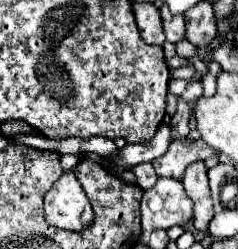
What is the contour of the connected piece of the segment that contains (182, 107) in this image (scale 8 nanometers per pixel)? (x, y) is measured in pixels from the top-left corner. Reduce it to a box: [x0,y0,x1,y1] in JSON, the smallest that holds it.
[170,98,190,138]

